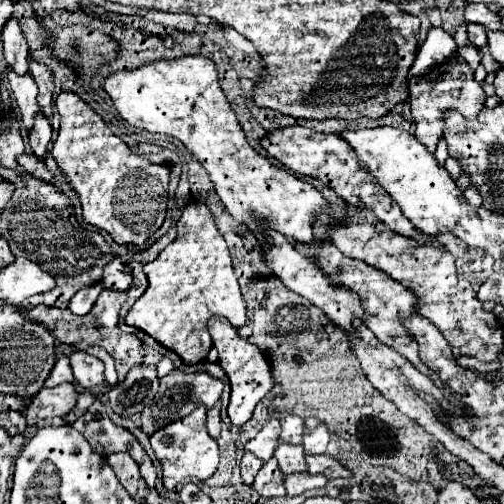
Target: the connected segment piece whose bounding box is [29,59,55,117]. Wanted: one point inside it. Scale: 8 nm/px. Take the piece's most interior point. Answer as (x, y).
(43, 76)

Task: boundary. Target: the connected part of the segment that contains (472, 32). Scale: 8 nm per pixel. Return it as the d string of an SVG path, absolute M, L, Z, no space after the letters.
M467 23L467 33L469 33L469 43L475 47L485 47L487 45L487 29L479 23Z

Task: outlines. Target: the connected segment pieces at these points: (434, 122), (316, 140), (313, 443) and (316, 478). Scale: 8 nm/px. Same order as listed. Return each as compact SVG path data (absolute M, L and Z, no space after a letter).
M455 55L451 61L445 61L441 65L431 67L427 73L419 77L409 77L409 103L411 103L411 115L417 125L415 137L429 147L429 151L435 151L437 141L443 135L443 123L445 123L445 111L447 109L460 110L466 119L477 119L481 109L485 107L485 91L479 81L473 77L473 69L469 67L463 57Z
M293 125L293 127L285 127L285 129L277 129L277 131L269 133L265 139L261 139L261 145L267 149L267 153L271 157L279 159L293 173L315 177L315 179L323 181L327 187L331 187L349 205L359 207L359 209L365 207L365 209L373 211L373 215L379 221L383 221L385 225L389 225L389 229L393 229L395 233L413 238L418 243L427 241L427 235L425 236L403 217L397 203L393 203L393 199L389 199L389 195L383 191L383 187L377 183L377 179L357 161L353 147L343 137L339 137L335 133L315 133L301 125Z
M317 417L305 419L305 433L303 433L305 453L313 453L313 455L325 453L329 437L331 437L331 433L321 419L317 419Z
M291 473L285 475L285 487L287 487L287 495L301 495L303 491L309 489L319 489L325 487L327 477L325 475L309 475L309 473Z

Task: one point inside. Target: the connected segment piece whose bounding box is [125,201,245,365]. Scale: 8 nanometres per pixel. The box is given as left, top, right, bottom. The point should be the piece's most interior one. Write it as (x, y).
(192, 278)

